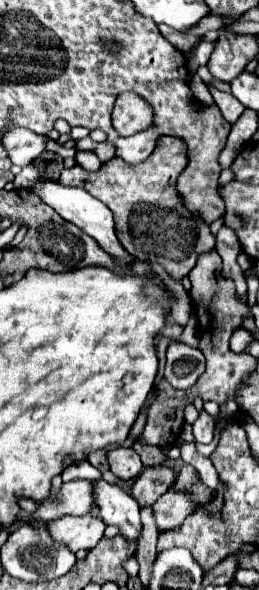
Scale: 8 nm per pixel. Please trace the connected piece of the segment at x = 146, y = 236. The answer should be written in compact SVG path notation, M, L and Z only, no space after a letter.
M160 137L154 153L138 165L126 165L120 157L106 161L96 173L88 173L80 165L74 165L72 169L62 169L59 182L65 186L82 187L92 197L100 199L114 213L116 235L122 247L140 261L162 265L172 279L180 281L194 269L200 253L214 249L210 225L202 223L196 213L190 213L176 191L176 181L186 165L186 143L178 137Z

